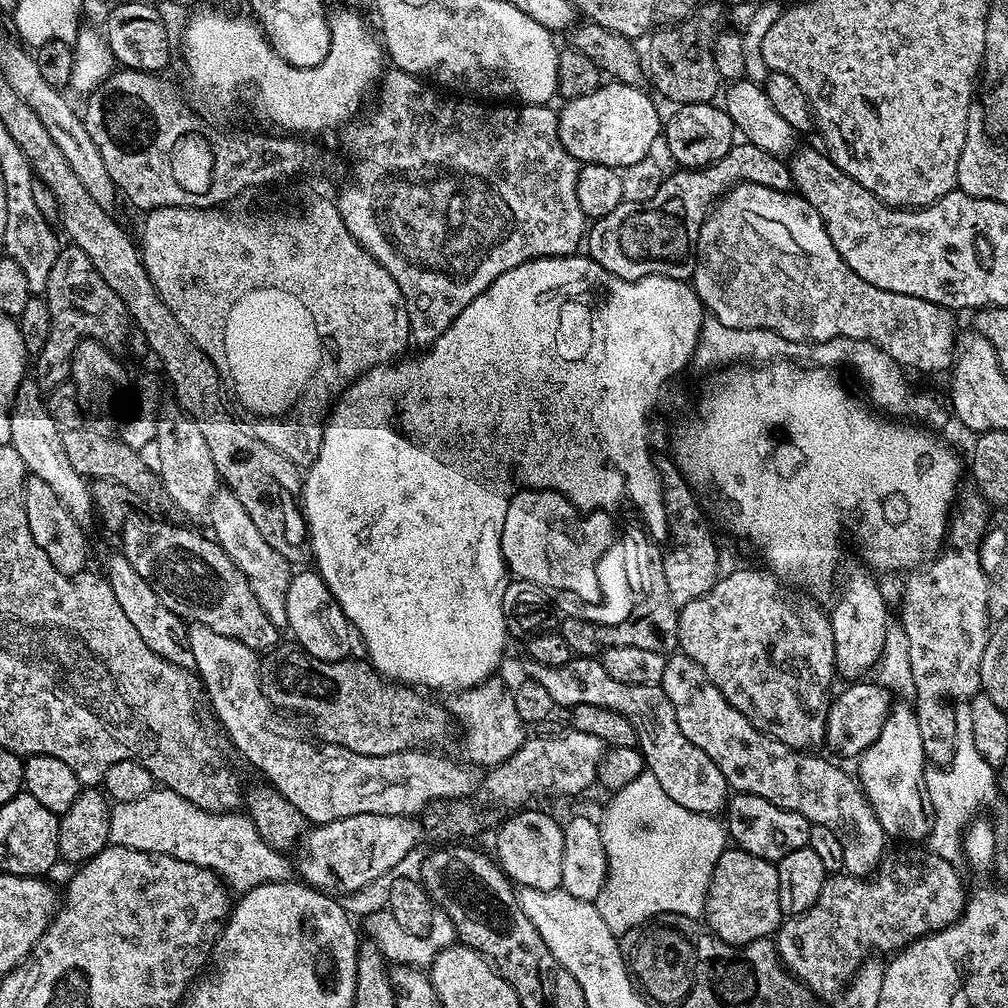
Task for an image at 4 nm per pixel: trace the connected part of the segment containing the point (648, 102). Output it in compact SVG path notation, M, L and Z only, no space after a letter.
M608 82L585 97L567 101L558 112L562 146L581 165L601 164L621 170L647 158L656 139L661 139L662 116L660 120L655 102L642 89L635 84Z

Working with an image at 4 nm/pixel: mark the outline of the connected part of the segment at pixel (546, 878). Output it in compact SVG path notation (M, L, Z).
M520 812L500 828L496 836L495 859L499 871L504 871L520 888L549 892L562 885L562 850L564 829L561 821L544 812Z

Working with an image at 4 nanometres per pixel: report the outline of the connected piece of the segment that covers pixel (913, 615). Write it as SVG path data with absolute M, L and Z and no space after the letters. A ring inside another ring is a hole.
M983 499L972 500L960 512L960 517L955 517L954 523L950 528L950 544L954 547L949 547L947 550L941 551L939 554L931 557L927 562L911 569L907 573L908 585L904 588L904 621L902 627L904 636L908 640L906 649L906 660L909 660L912 666L912 680L916 683L916 700L914 699L914 711L918 719L924 716L925 708L928 704L942 704L944 707L956 708L963 705L965 702L971 701L972 697L981 691L982 685L980 682L980 671L982 670L982 654L990 646L990 623L988 624L988 616L990 617L990 585L988 582L988 573L984 571L984 563L981 560L981 540L982 537L989 531L990 523L988 524L988 508L989 505Z

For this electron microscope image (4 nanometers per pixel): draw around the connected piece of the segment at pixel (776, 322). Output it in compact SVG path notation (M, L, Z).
M737 184L731 189L711 209L700 231L694 287L700 303L711 315L712 312L716 315L715 323L722 328L771 328L788 340L801 342L823 342L845 336L877 344L902 366L913 364L924 372L953 367L958 331L948 317L949 309L922 298L880 290L858 278L838 254L820 211L791 191L779 192L761 184Z

